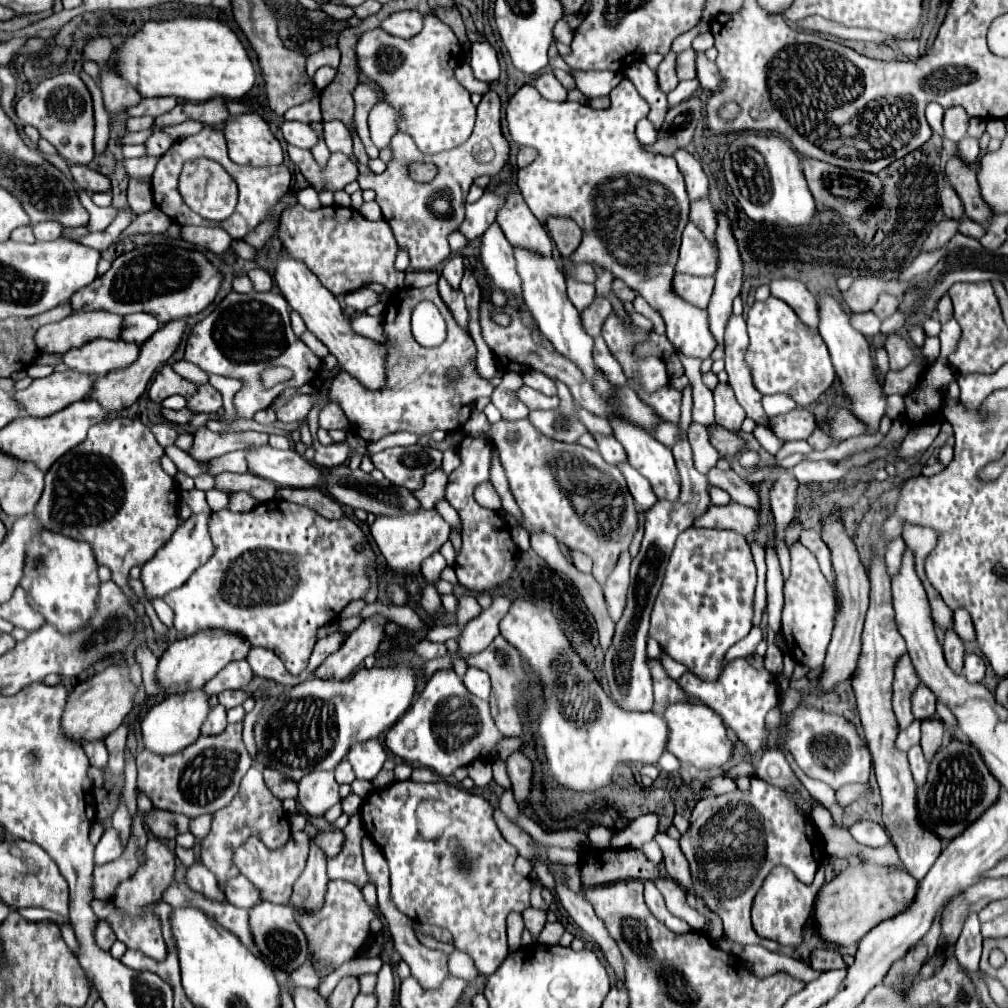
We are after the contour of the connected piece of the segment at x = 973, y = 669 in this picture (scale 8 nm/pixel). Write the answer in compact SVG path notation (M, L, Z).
M965 654L965 670L963 670L965 678L973 684L981 682L985 678L985 662L981 656L977 654Z

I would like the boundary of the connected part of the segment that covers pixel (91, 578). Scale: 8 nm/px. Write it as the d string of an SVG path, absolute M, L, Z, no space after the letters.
M41 530L37 536L33 536L25 554L27 564L21 578L21 588L27 592L29 604L59 632L75 632L81 628L93 610L97 610L97 592L101 584L97 576L99 564L93 556L93 548L81 540Z

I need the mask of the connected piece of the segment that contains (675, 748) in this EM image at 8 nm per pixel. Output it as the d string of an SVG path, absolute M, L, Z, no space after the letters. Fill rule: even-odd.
M675 702L665 710L665 722L669 726L667 750L675 754L685 766L691 764L699 770L723 768L733 758L735 744L727 736L727 728L721 718L701 702Z

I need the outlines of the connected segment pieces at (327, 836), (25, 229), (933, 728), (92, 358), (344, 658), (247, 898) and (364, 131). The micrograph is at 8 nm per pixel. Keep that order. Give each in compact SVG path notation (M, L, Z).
M329 830L329 832L323 832L319 834L317 838L317 846L323 850L323 854L327 858L333 858L341 852L343 848L343 832L341 830Z
M21 226L21 228L17 228L17 230L11 234L11 240L15 240L15 242L35 242L35 236L33 236L31 226Z
M937 718L923 720L921 724L921 748L925 754L925 760L931 760L937 754L937 748L943 746L943 722Z
M93 340L81 348L69 350L63 356L63 362L81 374L103 376L117 368L127 368L133 360L137 360L139 344L129 344L123 340Z
M379 614L363 620L363 624L349 634L349 638L341 646L341 650L331 654L313 674L321 680L349 678L367 656L377 652L381 636L385 634L385 630L383 630L385 622L387 622L387 618L379 616Z
M237 876L233 880L229 880L223 888L227 902L231 902L237 908L253 908L255 904L261 902L261 892L257 892L257 888L253 888L253 884L245 878L245 876Z
M359 84L353 92L353 98L355 98L355 128L359 132L359 138L365 142L365 150L367 150L369 158L377 158L379 150L373 146L373 142L369 138L367 114L373 108L373 104L379 100L379 96L371 84Z

